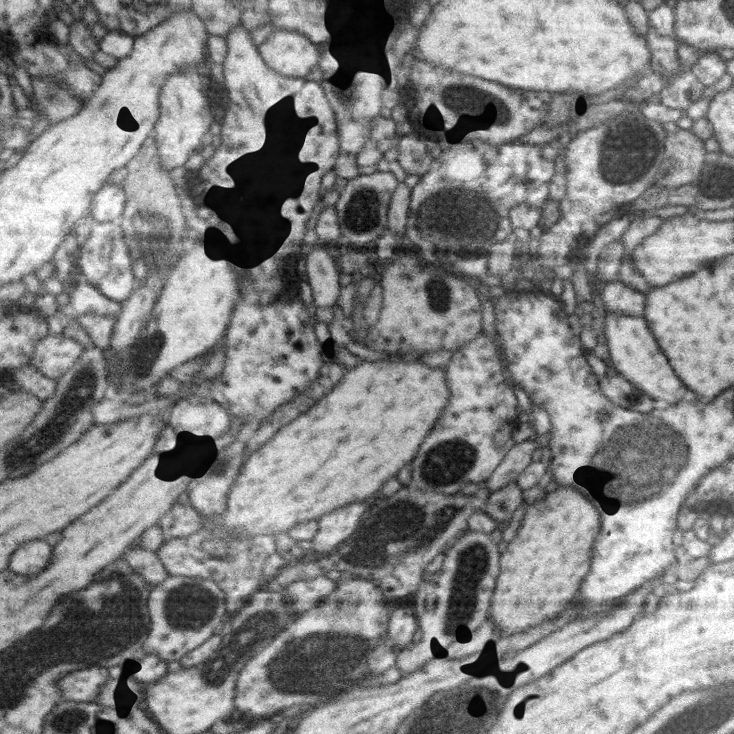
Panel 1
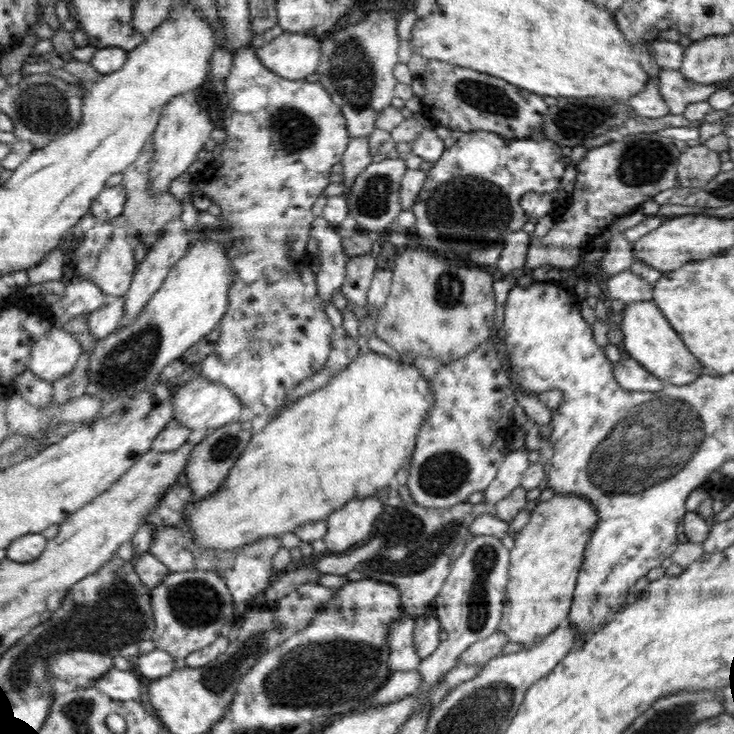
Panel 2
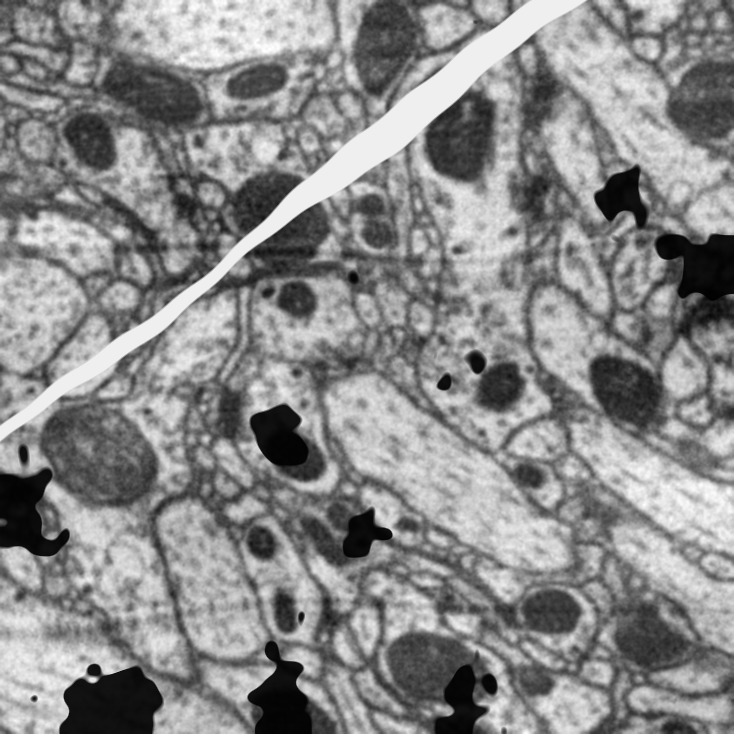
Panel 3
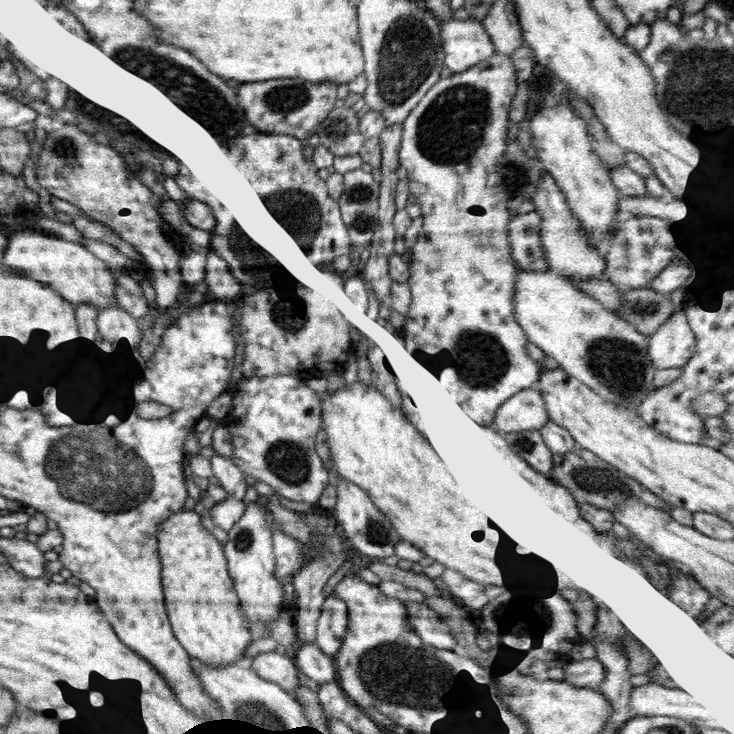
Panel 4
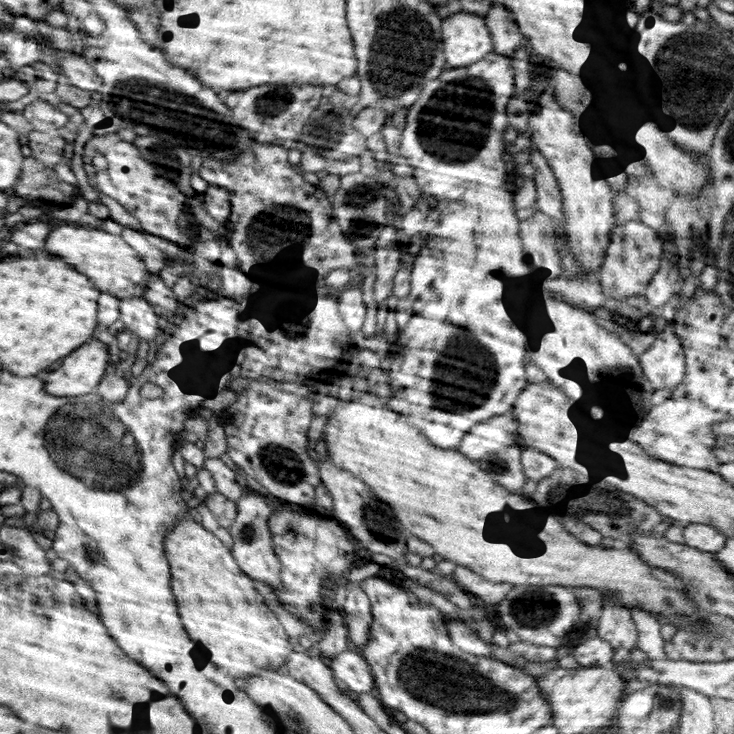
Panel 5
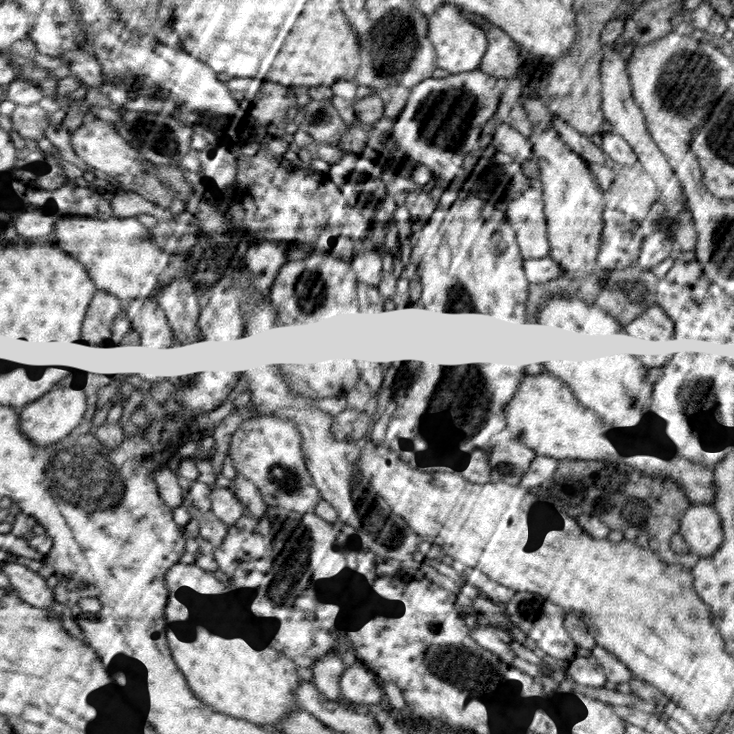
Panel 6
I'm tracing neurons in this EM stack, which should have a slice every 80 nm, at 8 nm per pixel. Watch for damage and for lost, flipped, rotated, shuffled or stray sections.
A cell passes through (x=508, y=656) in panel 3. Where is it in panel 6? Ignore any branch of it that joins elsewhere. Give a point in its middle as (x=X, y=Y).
(x=595, y=725)

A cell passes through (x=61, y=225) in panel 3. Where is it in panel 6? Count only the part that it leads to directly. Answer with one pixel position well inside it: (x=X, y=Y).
(x=118, y=250)

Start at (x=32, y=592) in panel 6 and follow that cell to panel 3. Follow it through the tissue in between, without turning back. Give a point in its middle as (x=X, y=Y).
(x=20, y=560)

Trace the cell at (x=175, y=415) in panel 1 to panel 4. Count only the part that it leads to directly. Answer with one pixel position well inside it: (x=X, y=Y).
(x=528, y=412)

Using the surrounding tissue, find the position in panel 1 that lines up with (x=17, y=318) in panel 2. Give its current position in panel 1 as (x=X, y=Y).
(x=22, y=317)

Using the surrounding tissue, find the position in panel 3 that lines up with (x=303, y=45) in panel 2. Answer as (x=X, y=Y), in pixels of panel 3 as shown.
(x=428, y=15)

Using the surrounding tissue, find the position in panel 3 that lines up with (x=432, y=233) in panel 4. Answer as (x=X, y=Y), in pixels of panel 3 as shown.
(x=457, y=259)

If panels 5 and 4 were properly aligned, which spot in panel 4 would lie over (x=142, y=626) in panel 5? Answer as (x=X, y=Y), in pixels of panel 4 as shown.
(x=136, y=621)

